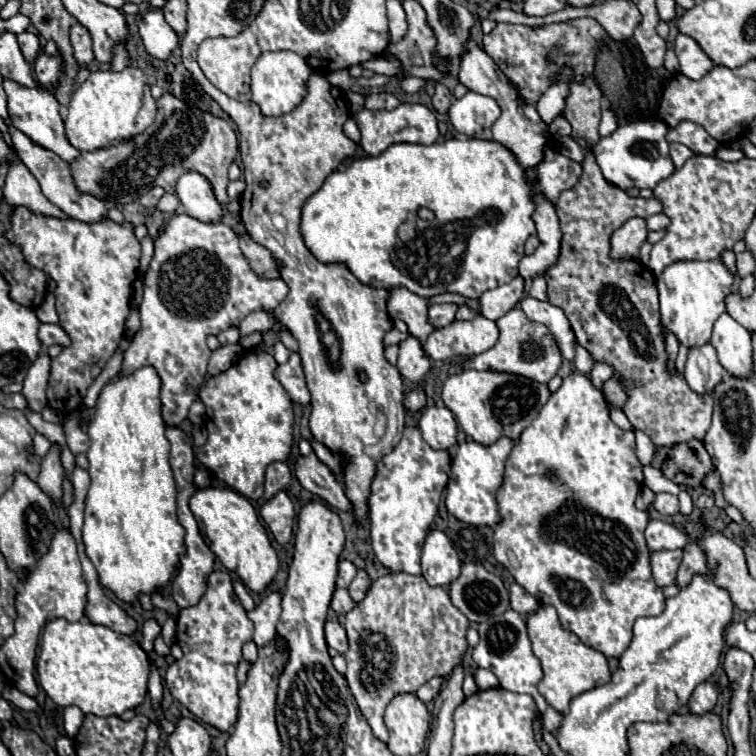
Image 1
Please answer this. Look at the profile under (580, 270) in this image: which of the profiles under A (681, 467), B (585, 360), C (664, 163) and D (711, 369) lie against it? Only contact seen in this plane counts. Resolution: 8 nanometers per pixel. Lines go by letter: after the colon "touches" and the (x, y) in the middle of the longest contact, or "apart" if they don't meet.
A: touches (687, 441)
B: touches (587, 351)
C: touches (605, 177)
D: touches (693, 389)

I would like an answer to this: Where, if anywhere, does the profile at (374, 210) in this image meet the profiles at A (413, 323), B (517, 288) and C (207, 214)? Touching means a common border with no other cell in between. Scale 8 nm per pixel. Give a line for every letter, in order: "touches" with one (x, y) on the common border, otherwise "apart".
A: touches (409, 290)
B: touches (497, 286)
C: apart

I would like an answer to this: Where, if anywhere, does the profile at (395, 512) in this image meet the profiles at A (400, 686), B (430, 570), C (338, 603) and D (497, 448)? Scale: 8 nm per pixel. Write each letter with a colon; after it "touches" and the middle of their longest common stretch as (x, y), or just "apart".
A: touches (406, 572)
B: touches (421, 551)
C: apart
D: touches (444, 489)

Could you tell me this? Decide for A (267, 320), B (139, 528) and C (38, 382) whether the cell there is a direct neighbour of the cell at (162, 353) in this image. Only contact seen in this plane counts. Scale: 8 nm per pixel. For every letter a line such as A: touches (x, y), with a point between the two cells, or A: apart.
A: touches (253, 312)
B: touches (160, 387)
C: apart

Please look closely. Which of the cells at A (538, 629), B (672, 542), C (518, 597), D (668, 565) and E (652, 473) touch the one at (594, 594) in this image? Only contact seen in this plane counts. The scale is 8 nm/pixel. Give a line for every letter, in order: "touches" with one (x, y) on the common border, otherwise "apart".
A: touches (572, 631)
B: touches (645, 538)
C: touches (527, 592)
D: touches (652, 573)
E: touches (643, 475)

